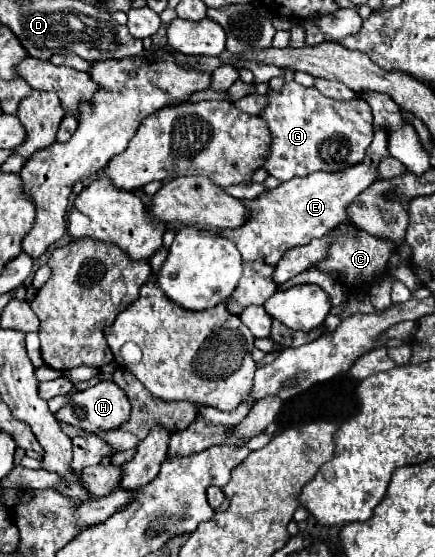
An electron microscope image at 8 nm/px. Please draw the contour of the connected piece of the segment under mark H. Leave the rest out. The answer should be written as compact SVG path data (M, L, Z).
M99 382L93 388L87 388L83 392L77 392L55 416L59 422L71 424L75 428L81 428L85 432L91 434L103 434L109 430L117 430L127 418L129 418L129 400L125 396L125 392L115 384L115 382Z

